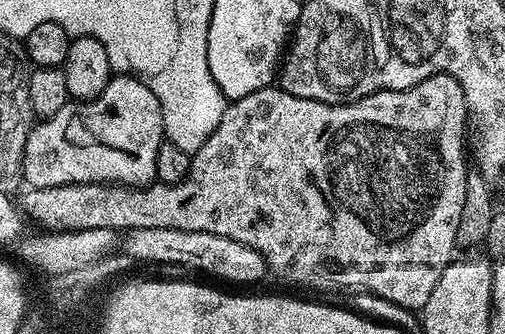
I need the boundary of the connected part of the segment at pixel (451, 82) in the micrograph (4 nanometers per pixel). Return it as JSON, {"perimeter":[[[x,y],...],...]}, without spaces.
{"perimeter":[[[431,75],[421,83],[401,91],[376,89],[365,95],[368,95],[365,99],[356,99],[353,103],[303,99],[294,97],[294,93],[286,93],[279,85],[269,85],[241,99],[231,100],[225,106],[222,121],[218,121],[218,129],[206,137],[202,149],[191,152],[189,171],[178,184],[156,181],[142,187],[126,187],[115,183],[63,183],[57,187],[32,185],[19,196],[18,206],[31,222],[33,219],[40,226],[37,228],[50,233],[86,229],[110,229],[117,233],[123,229],[178,229],[214,233],[257,251],[264,259],[265,268],[288,283],[313,287],[316,291],[365,291],[368,295],[377,295],[396,307],[405,307],[416,313],[426,305],[443,270],[454,259],[452,251],[457,248],[456,230],[458,221],[462,221],[462,205],[466,205],[466,177],[470,170],[469,164],[464,164],[464,129],[466,133],[468,106],[462,85],[458,85],[458,81],[449,75]]]}

